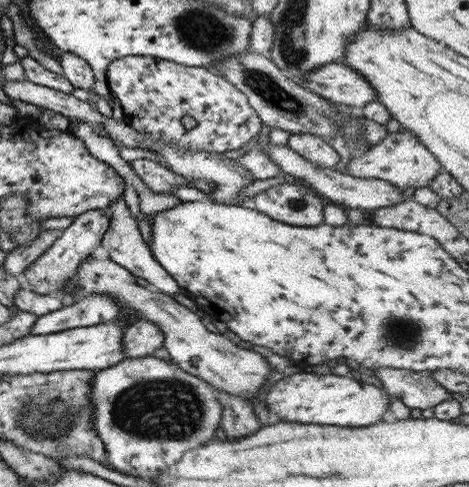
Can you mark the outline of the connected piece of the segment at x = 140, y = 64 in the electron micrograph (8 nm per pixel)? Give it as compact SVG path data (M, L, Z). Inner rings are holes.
M128 55L114 59L108 64L105 84L114 98L118 100L122 108L122 119L130 128L134 128L136 132L142 132L150 140L168 142L176 148L222 153L225 150L240 148L244 142L254 138L260 130L261 120L248 104L246 95L212 69L182 66L182 64L152 56ZM182 116L193 118L197 128L184 129L180 123Z

